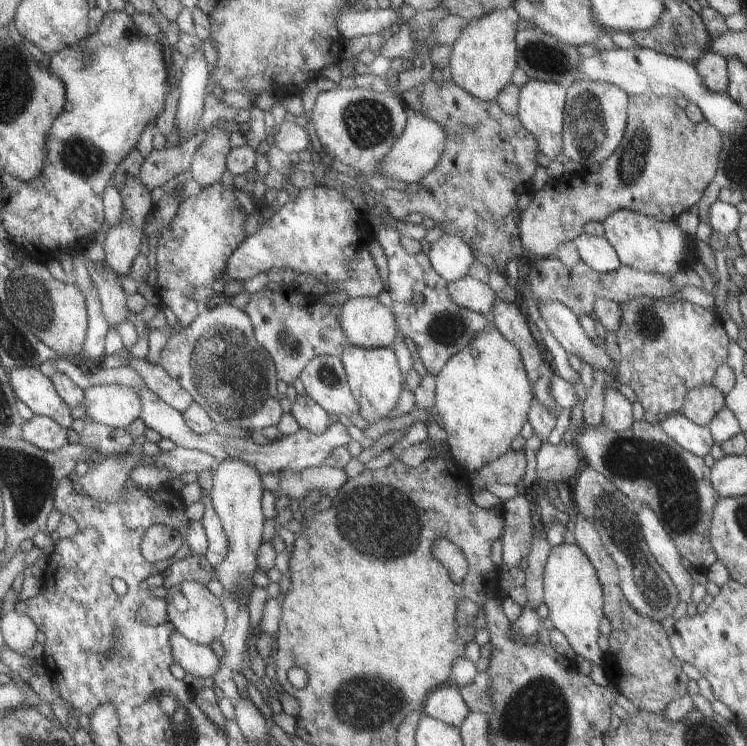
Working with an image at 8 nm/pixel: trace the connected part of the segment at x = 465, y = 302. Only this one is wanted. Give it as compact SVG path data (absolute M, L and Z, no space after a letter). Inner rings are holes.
M467 276L458 282L449 283L448 290L452 293L452 300L468 310L489 315L494 311L498 300L496 293L488 283L474 277Z

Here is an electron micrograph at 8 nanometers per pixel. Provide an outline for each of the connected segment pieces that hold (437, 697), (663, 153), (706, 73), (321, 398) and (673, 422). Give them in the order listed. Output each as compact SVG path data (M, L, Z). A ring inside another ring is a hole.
M446 684L428 697L423 710L425 714L438 720L443 720L450 726L462 728L472 710L464 700L460 686Z
M650 92L631 95L628 99L628 124L624 138L615 152L600 163L600 170L588 174L580 186L561 185L558 181L547 182L542 189L533 190L527 199L523 221L519 222L521 240L531 260L552 257L559 244L573 241L583 233L583 226L590 221L602 222L612 212L622 209L632 210L671 222L680 212L696 204L704 194L706 186L718 169L718 158L722 148L722 135L710 122L692 122L685 109L678 107L676 99L656 96Z
M707 49L700 56L700 60L696 62L695 68L708 90L712 90L712 92L725 92L728 88L729 74L727 60L724 56L720 56L720 54Z
M320 355L302 373L307 394L319 402L335 419L360 414L360 400L351 388L347 367L340 356Z
M679 412L660 417L658 423L678 446L696 456L706 456L714 445L707 425L697 425Z

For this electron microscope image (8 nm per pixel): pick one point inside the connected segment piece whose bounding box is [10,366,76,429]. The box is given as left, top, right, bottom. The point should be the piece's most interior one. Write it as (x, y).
(36, 389)

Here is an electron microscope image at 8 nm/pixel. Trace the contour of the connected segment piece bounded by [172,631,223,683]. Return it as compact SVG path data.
M180 631L174 632L172 648L176 654L175 662L180 664L188 673L200 676L211 683L223 666L223 657L218 658L212 646L192 642Z

